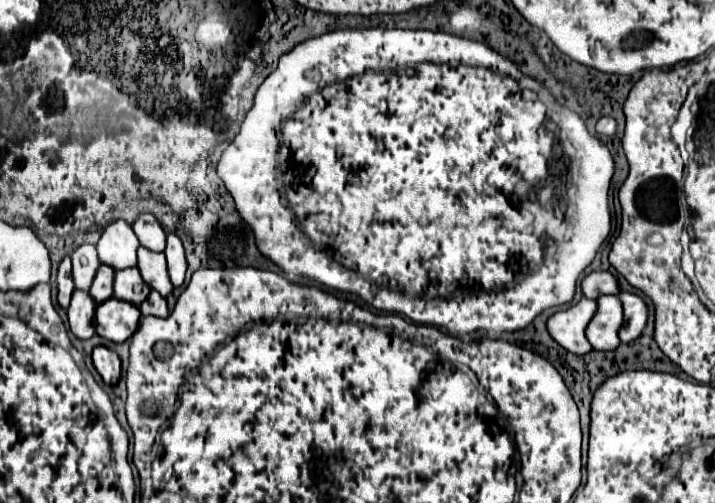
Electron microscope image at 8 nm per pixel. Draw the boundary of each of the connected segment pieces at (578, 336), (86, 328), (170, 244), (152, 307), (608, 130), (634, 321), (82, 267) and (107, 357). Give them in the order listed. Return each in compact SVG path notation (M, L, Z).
M583 297L579 303L551 315L547 319L547 331L563 349L585 355L593 349L589 341L585 341L585 325L589 325L589 317L593 317L595 311L597 303Z
M81 291L73 293L67 315L69 315L71 333L77 339L89 339L95 335L95 329L93 329L93 309L95 307L97 307L95 301L89 299L87 293L81 293Z
M175 233L167 235L167 247L165 247L163 253L165 253L165 259L167 259L167 273L169 273L173 287L181 287L183 281L185 281L187 261L185 261L185 251L183 251L181 239Z
M157 291L149 293L149 297L139 305L139 311L141 311L141 315L155 315L155 317L167 317L169 315L167 301Z
M601 117L597 121L597 133L599 135L613 135L615 133L615 119L613 117Z
M619 293L623 303L623 325L619 329L619 341L631 343L637 339L647 325L647 305L635 293Z
M81 245L71 255L71 261L73 261L73 283L75 283L75 287L81 291L87 291L91 281L93 281L93 273L101 265L97 261L95 245Z
M99 345L93 349L93 365L107 385L117 385L119 375L121 375L121 361L117 353Z

